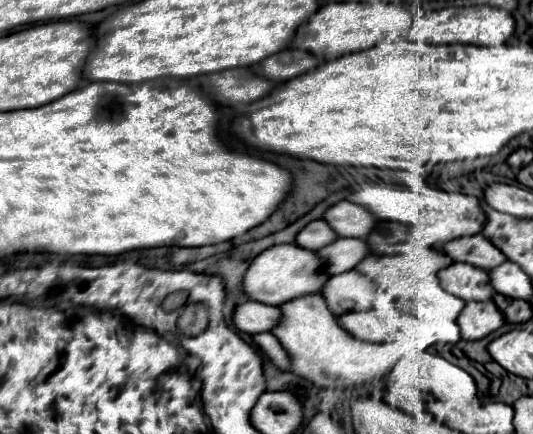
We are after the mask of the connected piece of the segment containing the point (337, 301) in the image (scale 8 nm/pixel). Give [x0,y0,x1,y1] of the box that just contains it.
[324,269,374,317]

